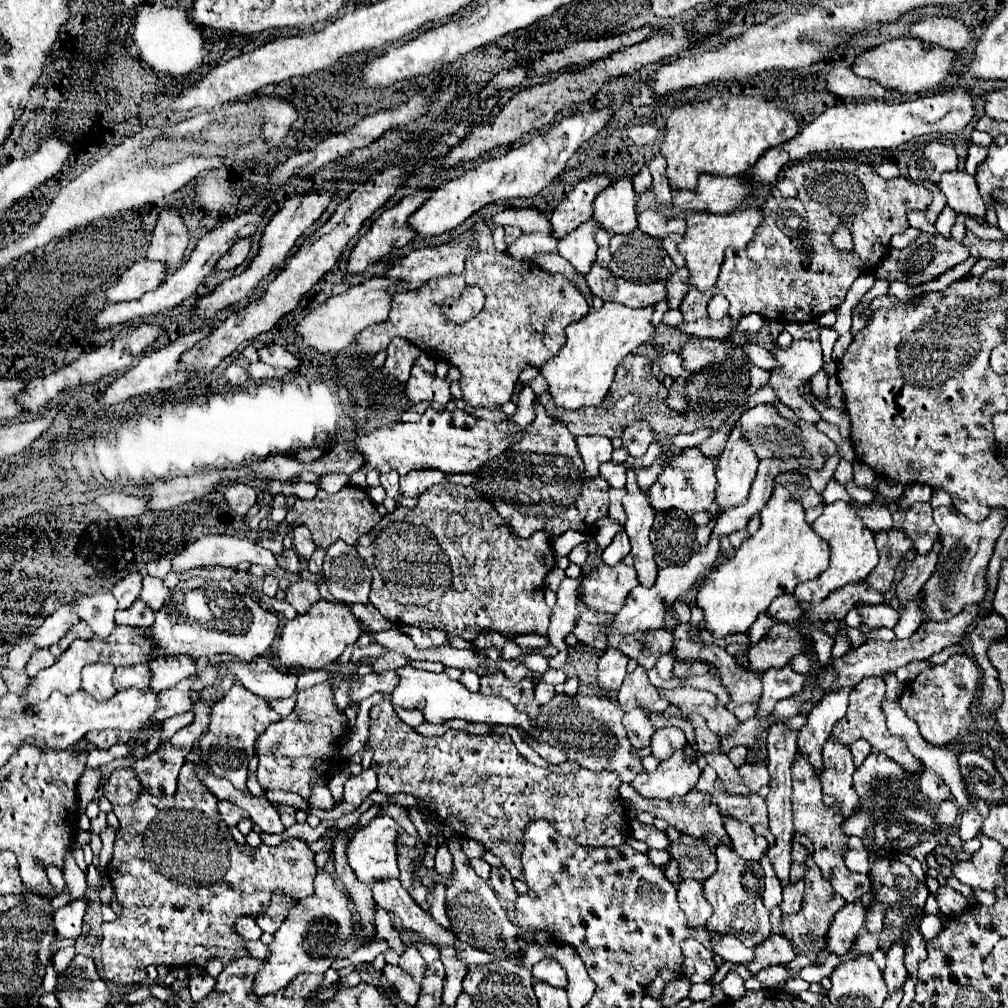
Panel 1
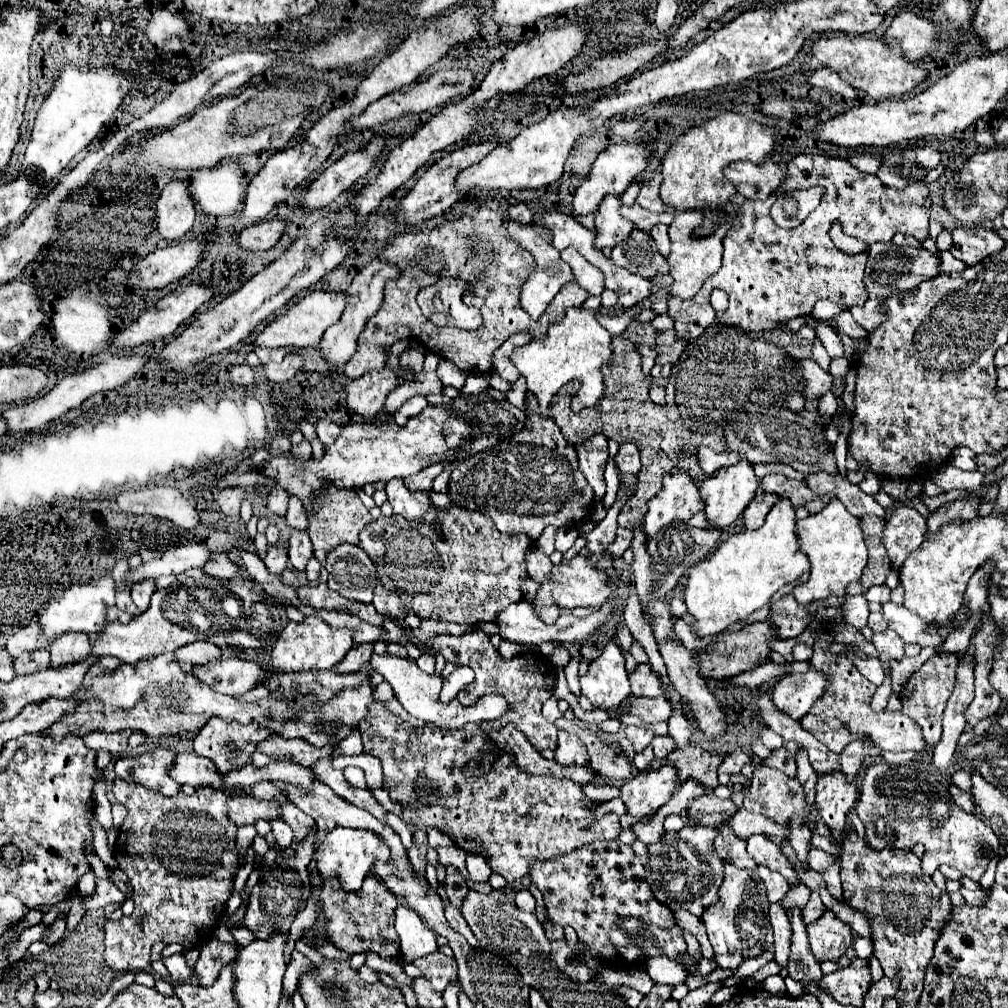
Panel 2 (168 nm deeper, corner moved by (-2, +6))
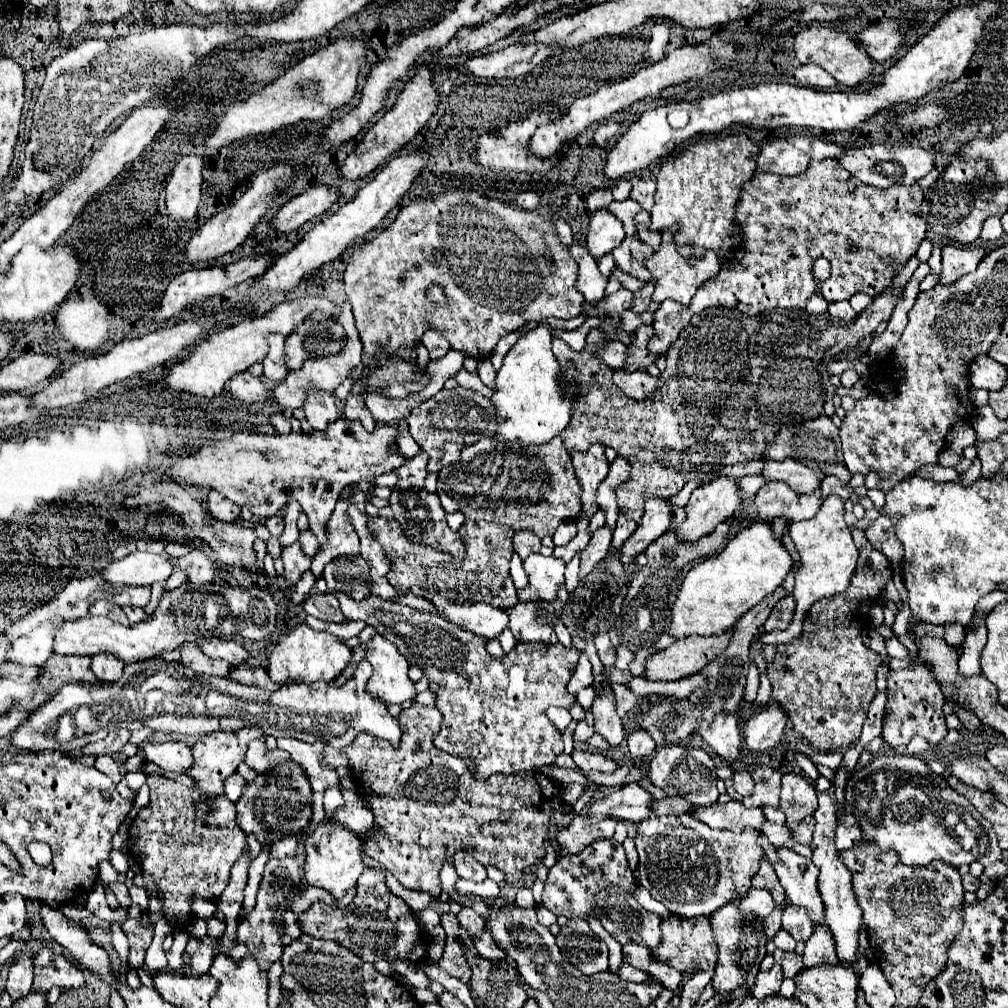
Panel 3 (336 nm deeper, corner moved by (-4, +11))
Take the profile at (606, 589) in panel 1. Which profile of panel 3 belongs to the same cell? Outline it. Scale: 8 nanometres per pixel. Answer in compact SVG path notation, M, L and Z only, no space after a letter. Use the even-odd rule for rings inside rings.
M532 553L522 561L522 567L528 575L528 585L518 589L518 601L556 601L556 589L564 583L564 561L554 555L544 557L540 553Z

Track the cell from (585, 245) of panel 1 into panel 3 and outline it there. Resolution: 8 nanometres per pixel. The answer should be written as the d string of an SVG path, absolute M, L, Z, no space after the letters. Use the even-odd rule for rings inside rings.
M574 243L570 247L572 257L578 263L578 281L576 281L576 289L584 295L584 299L588 303L600 303L604 299L604 291L606 291L606 283L608 279L598 271L598 265L594 261L594 257L586 251L586 247Z

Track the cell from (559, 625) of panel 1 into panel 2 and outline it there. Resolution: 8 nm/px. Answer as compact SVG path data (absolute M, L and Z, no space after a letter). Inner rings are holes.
M552 582L542 584L540 590L538 590L538 594L536 594L536 600L534 600L536 612L538 612L538 616L540 616L546 624L554 624L554 622L558 620L558 616L560 616L560 608L554 604L554 598L552 598L552 590L554 590L554 588L556 588L556 586L554 586Z

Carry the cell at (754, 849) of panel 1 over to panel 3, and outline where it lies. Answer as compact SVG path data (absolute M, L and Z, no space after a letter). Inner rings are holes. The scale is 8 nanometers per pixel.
M764 835L760 837L760 845L766 851L768 861L776 869L780 885L786 891L786 899L798 907L804 907L814 925L824 923L824 905L816 887L820 871L816 869L816 865L790 849L772 847Z

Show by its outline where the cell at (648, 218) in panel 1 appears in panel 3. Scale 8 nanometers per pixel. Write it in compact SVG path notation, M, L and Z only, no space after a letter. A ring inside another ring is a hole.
M626 199L622 203L612 201L606 211L610 211L612 215L616 215L616 219L620 219L624 223L624 231L626 235L634 235L636 233L636 225L634 225L634 215L640 211L640 205L636 205L636 201Z

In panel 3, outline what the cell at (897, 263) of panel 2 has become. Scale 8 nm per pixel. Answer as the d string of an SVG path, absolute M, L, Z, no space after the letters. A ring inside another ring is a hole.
M884 291L882 295L876 295L872 305L868 305L861 313L856 315L854 321L850 323L834 323L830 313L806 313L804 309L768 309L764 315L756 315L756 317L748 317L744 313L740 313L738 309L730 309L730 307L710 307L710 309L704 309L702 313L694 315L688 323L686 329L682 329L682 333L678 335L678 339L668 347L666 351L666 373L660 373L660 389L658 389L658 395L656 399L626 399L624 393L620 393L620 389L616 389L610 381L610 367L604 365L602 359L596 357L596 349L600 347L600 341L608 341L598 329L592 329L588 333L588 339L586 339L586 347L582 351L574 351L570 349L562 339L554 339L552 341L552 349L554 349L554 355L556 359L560 361L560 365L568 371L564 371L564 377L568 381L574 381L574 387L576 387L576 393L574 393L574 407L572 407L572 417L570 417L570 423L568 427L564 429L564 433L560 433L560 439L566 447L566 451L572 455L572 453L586 453L590 449L590 445L594 443L600 443L604 447L612 447L616 449L618 457L624 457L632 469L630 469L630 477L628 481L624 481L622 485L616 487L616 499L618 499L618 507L620 511L634 519L634 521L640 521L642 515L644 515L644 503L650 499L650 497L674 497L688 481L692 481L698 473L708 473L708 471L714 471L714 467L718 469L720 465L736 465L736 463L744 463L744 461L758 461L758 459L764 459L764 451L766 451L766 443L772 441L778 433L778 429L782 427L792 427L792 425L800 425L804 421L810 421L810 419L816 419L820 417L824 411L824 403L826 403L826 389L824 389L824 379L820 379L820 375L816 375L816 371L820 369L820 365L828 359L834 359L836 355L840 353L846 353L846 351L852 351L856 349L856 345L866 339L868 335L874 333L874 329L878 327L878 323L882 323L884 319L890 319L892 317L892 311L896 307L896 303L900 301L902 297L898 295L892 295L890 291Z

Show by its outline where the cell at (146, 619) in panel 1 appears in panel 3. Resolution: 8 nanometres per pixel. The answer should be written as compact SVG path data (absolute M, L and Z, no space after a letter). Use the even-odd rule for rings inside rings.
M100 599L100 601L96 601L96 603L92 603L92 605L90 605L88 613L90 613L90 615L104 615L104 617L114 619L114 621L120 621L122 625L126 625L126 627L128 627L128 617L126 617L126 613L124 613L124 611L122 611L122 607L120 607L120 605L116 605L114 601Z

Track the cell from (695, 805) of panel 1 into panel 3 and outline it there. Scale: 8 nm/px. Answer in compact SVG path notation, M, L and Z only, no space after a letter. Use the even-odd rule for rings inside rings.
M764 861L764 863L760 865L756 877L752 879L752 885L758 887L758 889L760 889L760 887L762 887L762 889L768 889L770 895L772 895L772 899L774 899L774 903L776 903L776 907L780 907L780 909L786 907L784 889L782 889L782 885L780 885L780 881L778 881L778 877L776 877L776 871L772 869L772 865L770 865L768 861Z

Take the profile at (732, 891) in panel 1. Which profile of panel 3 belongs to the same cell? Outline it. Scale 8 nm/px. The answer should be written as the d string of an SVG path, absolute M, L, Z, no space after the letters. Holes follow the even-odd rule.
M732 901L732 905L724 905L724 909L718 909L712 917L712 929L716 933L716 941L720 947L718 953L718 965L714 971L714 981L712 987L716 991L716 995L728 999L730 993L738 987L752 987L756 981L756 975L760 971L760 961L766 957L766 935L762 933L762 925L758 925L758 929L750 927L750 923L740 917L738 911L738 901Z

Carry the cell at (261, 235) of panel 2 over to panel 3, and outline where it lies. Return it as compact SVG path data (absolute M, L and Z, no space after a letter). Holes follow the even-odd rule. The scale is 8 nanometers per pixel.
M312 185L298 197L290 199L278 215L272 219L272 227L278 233L292 233L314 217L326 213L340 197L340 189L332 185Z

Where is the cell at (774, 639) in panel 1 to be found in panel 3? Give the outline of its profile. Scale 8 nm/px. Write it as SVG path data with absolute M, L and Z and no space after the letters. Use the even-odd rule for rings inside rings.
M730 631L712 637L690 635L676 639L668 649L656 651L644 665L644 679L648 681L678 681L700 671L714 655L720 655L728 645Z

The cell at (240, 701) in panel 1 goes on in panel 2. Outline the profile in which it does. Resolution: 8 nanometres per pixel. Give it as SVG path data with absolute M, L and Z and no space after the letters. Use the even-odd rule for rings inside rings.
M208 720L202 730L196 734L194 738L194 750L198 756L206 756L210 760L214 760L214 764L218 766L218 772L226 774L232 770L240 770L242 766L246 766L256 750L256 744L264 738L268 738L272 732L268 728L262 728L258 722L250 722L250 724L234 724L234 722L216 722L216 720Z

